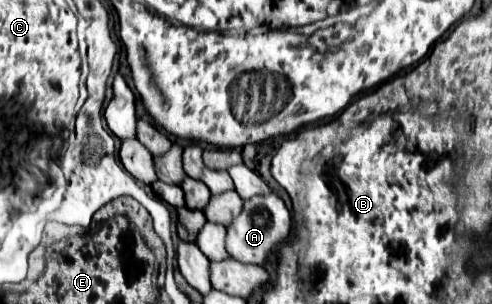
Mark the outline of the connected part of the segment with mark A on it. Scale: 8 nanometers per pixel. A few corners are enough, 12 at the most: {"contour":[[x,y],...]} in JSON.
{"contour":[[275,195],[243,201],[227,253],[263,265],[289,237],[291,213]]}

